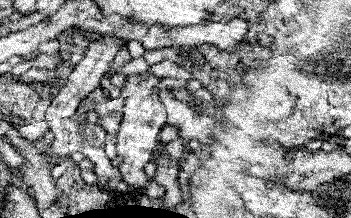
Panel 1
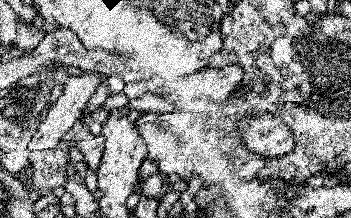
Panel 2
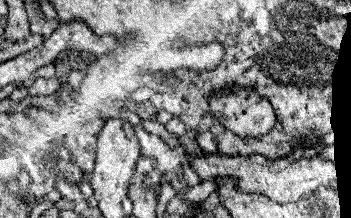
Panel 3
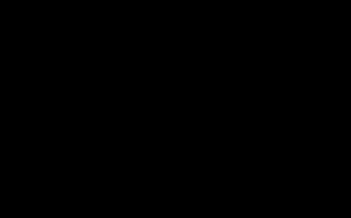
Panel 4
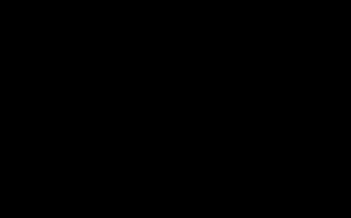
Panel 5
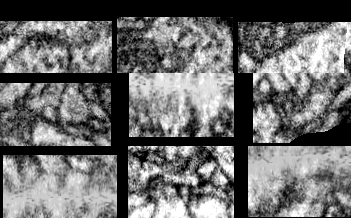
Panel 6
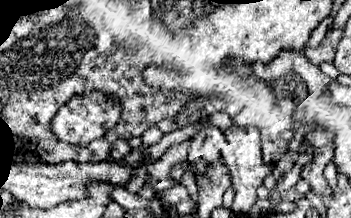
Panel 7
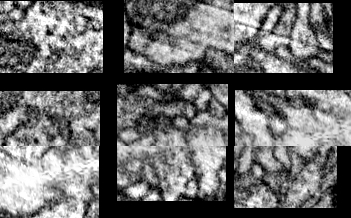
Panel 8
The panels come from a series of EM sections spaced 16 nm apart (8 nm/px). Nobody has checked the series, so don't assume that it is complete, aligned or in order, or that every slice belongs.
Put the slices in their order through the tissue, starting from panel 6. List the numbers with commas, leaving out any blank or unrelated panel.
6, 8, 7, 3, 1, 2

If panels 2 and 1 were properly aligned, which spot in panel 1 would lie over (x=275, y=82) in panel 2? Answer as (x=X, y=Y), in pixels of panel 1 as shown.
(x=281, y=35)

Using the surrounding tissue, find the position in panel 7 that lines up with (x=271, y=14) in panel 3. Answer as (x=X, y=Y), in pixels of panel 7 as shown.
(x=95, y=34)

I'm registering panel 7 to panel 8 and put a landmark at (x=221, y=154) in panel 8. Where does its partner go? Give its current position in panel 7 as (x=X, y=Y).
(x=262, y=173)

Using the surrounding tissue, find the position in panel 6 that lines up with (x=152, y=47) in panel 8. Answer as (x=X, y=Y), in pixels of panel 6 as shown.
(x=259, y=72)

